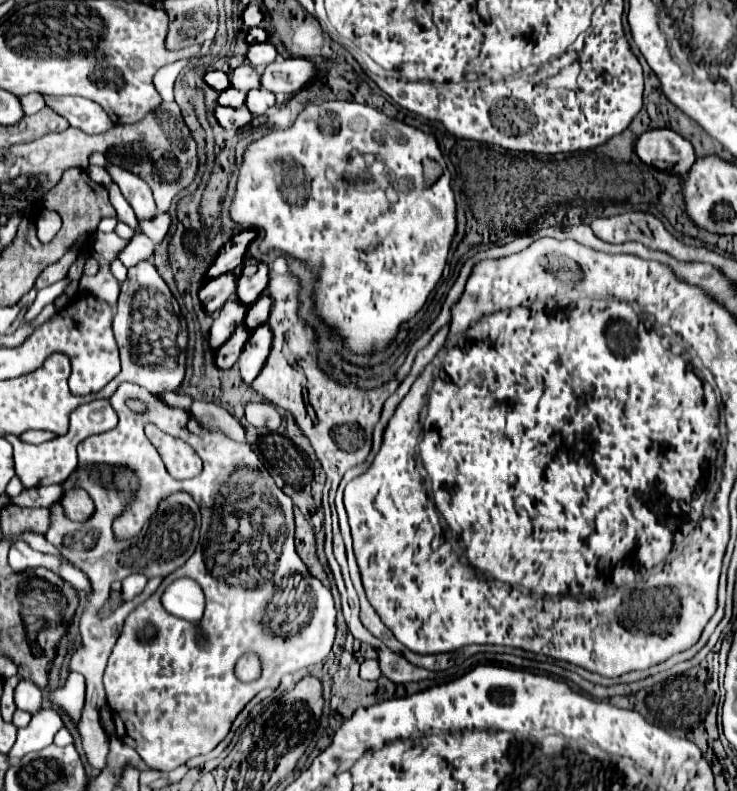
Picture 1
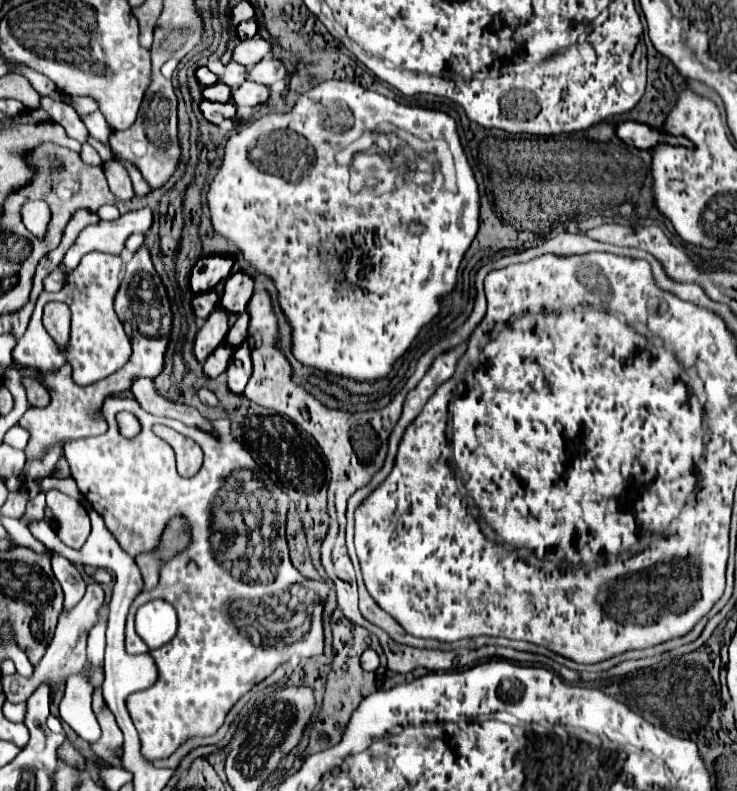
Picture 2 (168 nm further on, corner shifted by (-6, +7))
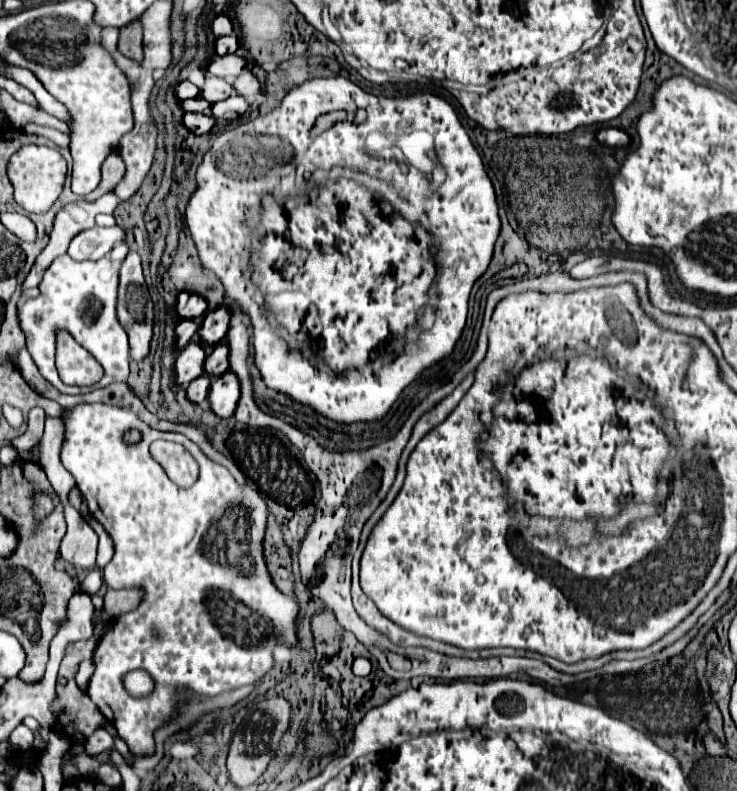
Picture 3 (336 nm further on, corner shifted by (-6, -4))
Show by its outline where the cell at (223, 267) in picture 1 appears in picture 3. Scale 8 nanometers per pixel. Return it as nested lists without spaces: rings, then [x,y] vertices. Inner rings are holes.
[[[181,292],[177,298],[179,318],[199,318],[207,312],[207,300],[195,292]]]

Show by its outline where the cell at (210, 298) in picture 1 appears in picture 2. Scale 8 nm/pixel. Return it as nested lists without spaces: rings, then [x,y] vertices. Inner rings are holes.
[[[207,291],[207,293],[195,295],[193,301],[191,301],[195,317],[197,317],[197,319],[205,319],[205,317],[209,317],[209,313],[217,307],[217,301],[219,301],[217,291]]]

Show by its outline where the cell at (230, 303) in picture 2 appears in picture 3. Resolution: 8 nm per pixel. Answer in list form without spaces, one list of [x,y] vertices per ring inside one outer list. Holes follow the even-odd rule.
[[[219,306],[213,312],[207,312],[207,316],[201,322],[201,342],[209,344],[217,344],[227,336],[229,330],[229,322],[231,322],[231,308],[229,306]]]

